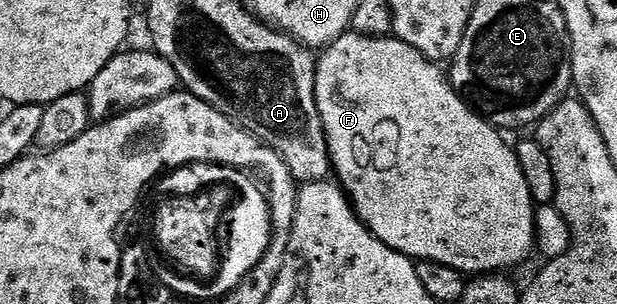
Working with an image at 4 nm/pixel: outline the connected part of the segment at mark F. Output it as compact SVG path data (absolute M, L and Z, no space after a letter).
M346 32L337 42L330 43L321 54L324 55L319 55L315 63L317 112L322 116L322 128L328 138L332 170L339 173L337 179L348 194L353 209L376 238L408 258L446 264L468 276L510 270L510 267L522 263L533 254L536 245L536 211L526 176L522 176L522 168L516 159L515 149L511 145L507 146L504 143L505 135L481 117L452 87L449 75L445 71L443 74L440 71L443 69L437 63L401 38L372 38L368 34L355 32Z

